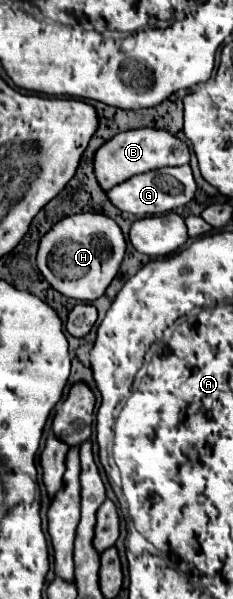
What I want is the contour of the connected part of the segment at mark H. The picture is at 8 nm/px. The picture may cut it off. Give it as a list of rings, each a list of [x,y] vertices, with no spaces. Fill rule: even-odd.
[[[82,212],[66,216],[52,226],[48,234],[42,236],[38,248],[38,268],[42,276],[68,298],[82,302],[92,302],[104,294],[114,276],[120,270],[120,264],[126,254],[126,238],[120,226],[98,212]]]

